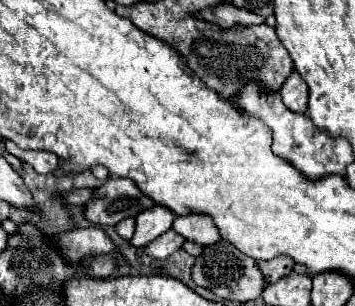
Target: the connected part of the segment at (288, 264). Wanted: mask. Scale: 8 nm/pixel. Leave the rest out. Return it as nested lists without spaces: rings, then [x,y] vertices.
[[[275,257],[271,261],[259,261],[259,267],[269,283],[275,283],[293,271],[295,261],[291,257]]]

